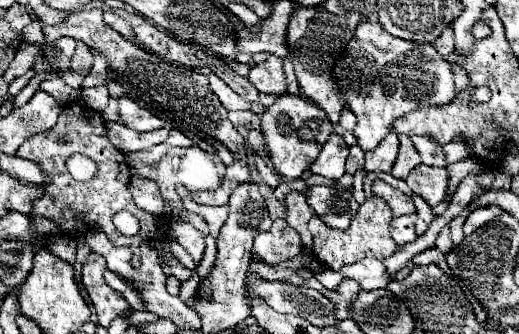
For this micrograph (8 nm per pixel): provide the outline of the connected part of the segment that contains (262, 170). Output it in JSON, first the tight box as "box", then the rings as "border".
{"box":[253,154,281,188],"border":[[[253,154],[255,156],[255,170],[259,172],[259,176],[263,178],[263,182],[265,182],[265,186],[269,186],[269,188],[277,188],[279,184],[281,184],[281,178],[279,178],[279,174],[273,170],[273,168],[269,168],[257,154]]]}

